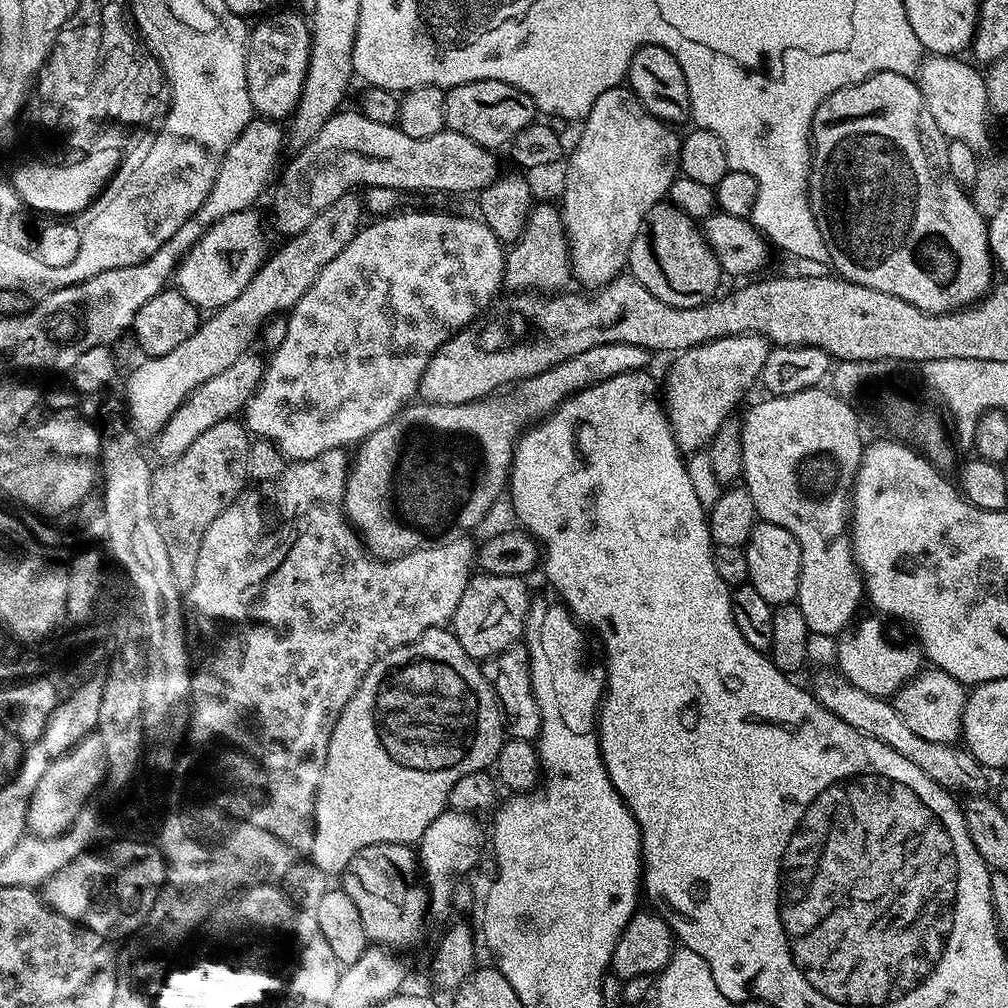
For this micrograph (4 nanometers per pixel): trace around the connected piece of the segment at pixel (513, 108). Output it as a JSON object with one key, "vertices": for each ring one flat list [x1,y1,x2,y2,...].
{"vertices":[[475,80,447,89,444,105,444,126,447,131,462,134,470,138,470,142,478,142,478,146,493,150,511,144,518,130,526,130,526,126,538,120,534,98,526,94,526,90,518,90,518,86,510,86,501,80]]}

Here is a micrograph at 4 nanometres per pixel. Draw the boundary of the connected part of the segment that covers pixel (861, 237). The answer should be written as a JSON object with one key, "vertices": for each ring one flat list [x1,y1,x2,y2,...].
{"vertices":[[879,72,830,94,830,98,826,98,822,106,818,106,812,123,812,170,808,173,808,201,812,204,812,213,818,222,822,242,826,242,831,267,836,267,837,269,833,269,843,279,853,280,855,284,878,290,882,294,894,294,894,298,902,298,904,302,918,306,923,312,954,312,988,295,994,284,994,261,988,248,988,220,976,208,973,197,957,182,954,174,950,174,948,141,942,130,938,130,934,114,930,114,926,106,926,98,920,92,919,83,910,76]]}

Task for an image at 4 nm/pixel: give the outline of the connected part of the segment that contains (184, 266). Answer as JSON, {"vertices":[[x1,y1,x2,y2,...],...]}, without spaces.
{"vertices":[[247,208,219,220,192,249,184,253,174,273,175,287,195,308,215,310,234,302,258,274,269,255,264,224,256,210]]}

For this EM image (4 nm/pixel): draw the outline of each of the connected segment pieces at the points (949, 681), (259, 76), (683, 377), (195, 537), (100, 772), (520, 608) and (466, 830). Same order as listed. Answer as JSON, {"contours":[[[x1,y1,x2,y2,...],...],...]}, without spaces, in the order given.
{"contours":[[[928,666,907,680,896,691,896,695,891,697,890,702,898,710,902,722,906,722,906,726,910,726,910,730,914,730,918,738,926,738,926,742,956,744,962,736,960,727,965,699,965,685,940,668]],[[273,11,265,15,261,24,252,24,248,34,246,56,246,84,250,90,250,102,261,117,284,122,300,105,302,86,306,82,312,30,307,19,296,12]],[[745,334,743,336,727,336,712,340,708,344,699,344,696,348,689,348,687,352,679,353,668,372,668,385,662,388,662,403,668,414,668,421,672,423,672,433,676,445,681,453,691,454,707,449,714,434,718,434,718,426,733,415,736,403,751,390,757,387,762,366,766,366,766,358,770,351,770,342,765,336]],[[233,418,218,422,218,426,210,426,206,434,200,435,178,458,161,463,152,474,152,505,154,518,158,522,158,530,162,534,162,542,166,542,166,554,170,554,170,566,174,570,177,584,187,586,194,578,194,566,198,562,198,550,202,542,202,534,234,502,241,492,245,491,248,479,248,446,250,433,239,419]],[[98,734,86,737,72,748,70,751,61,756,53,757,43,771,41,781,34,788,34,794,31,795,30,802,27,806,27,822,25,827,27,831,36,837,37,840,54,840,69,828,77,820,77,816,85,809,86,801,95,792,96,788,105,781,106,762,105,747]],[[480,572,469,580,458,610,454,610,450,630,462,642,462,650,477,662,502,654,525,635,528,626,530,595,525,581,518,576]],[[446,810,426,826,426,834,418,841,418,868,422,873,423,883,428,890,428,906,433,917,444,916,453,911,455,884,467,877,479,862,479,858,486,852,486,828,479,824,477,817,470,812]]]}

